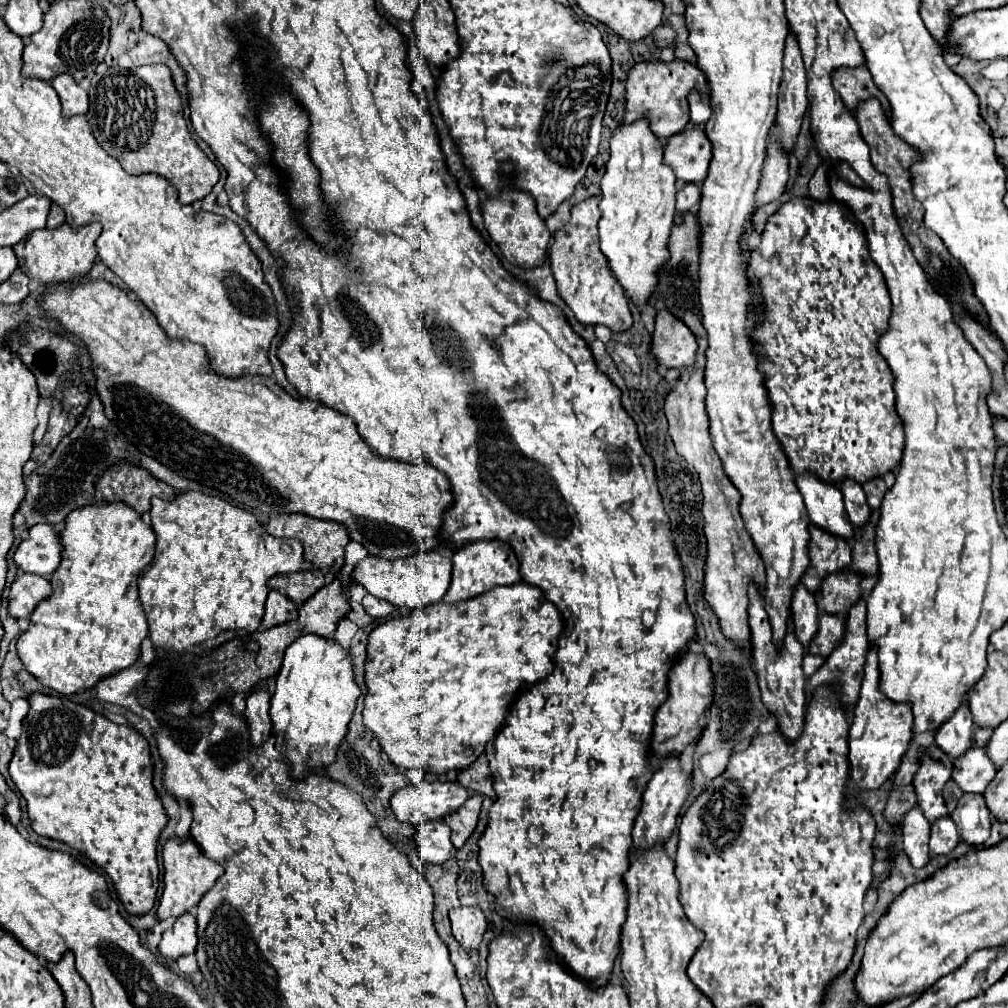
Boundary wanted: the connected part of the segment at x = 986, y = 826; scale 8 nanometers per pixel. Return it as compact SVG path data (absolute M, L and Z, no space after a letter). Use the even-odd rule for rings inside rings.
M963 794L957 808L951 812L951 820L959 830L961 842L969 846L981 846L989 838L991 814L985 808L983 796Z

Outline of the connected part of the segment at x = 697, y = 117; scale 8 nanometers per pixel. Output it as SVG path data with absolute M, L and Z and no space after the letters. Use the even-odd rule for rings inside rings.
M691 90L689 96L689 108L691 108L691 122L695 126L703 126L709 116L711 116L711 104L709 104L709 96L707 94L701 94L697 90Z

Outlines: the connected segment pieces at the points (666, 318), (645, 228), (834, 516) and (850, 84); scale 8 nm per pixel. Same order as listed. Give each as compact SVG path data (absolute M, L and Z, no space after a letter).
M659 310L655 318L651 352L661 366L687 368L695 362L697 340L677 316L667 310Z
M637 120L629 126L619 126L611 136L611 158L605 166L605 174L601 178L601 202L599 208L603 212L599 220L599 244L601 252L605 254L609 268L617 282L621 284L625 296L641 310L649 304L649 298L657 286L657 272L669 260L669 234L673 226L673 212L675 212L675 180L673 172L661 164L661 140L653 136L647 120Z
M799 476L797 488L805 500L805 508L813 526L831 532L843 540L853 538L855 528L849 524L843 506L843 494L839 488L821 484L817 476Z
M865 66L861 68L839 68L839 72L833 74L833 88L841 94L845 106L855 112L857 104L869 98L875 98L881 102L887 120L891 120L891 108L885 96L877 92L877 86L873 84L873 78L869 76L869 70Z

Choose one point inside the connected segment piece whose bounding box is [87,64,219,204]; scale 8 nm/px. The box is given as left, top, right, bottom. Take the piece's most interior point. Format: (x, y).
(126, 107)

